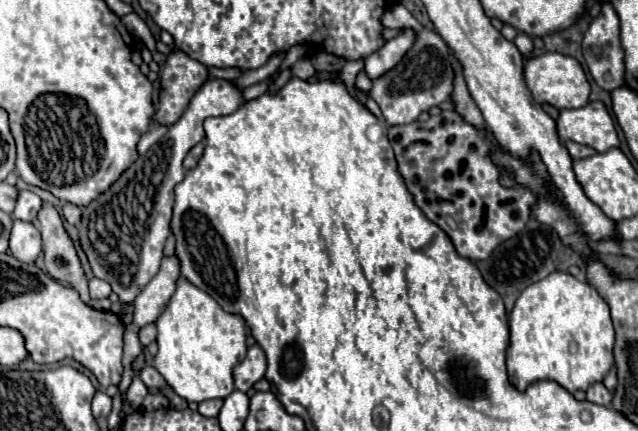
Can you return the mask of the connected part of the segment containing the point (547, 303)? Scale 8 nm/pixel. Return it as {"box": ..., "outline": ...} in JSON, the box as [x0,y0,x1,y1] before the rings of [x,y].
{"box":[506,271,614,393],"outline":[[[554,271],[548,279],[526,287],[514,305],[514,313],[508,317],[510,325],[510,345],[506,351],[508,379],[518,391],[526,391],[534,381],[556,381],[568,393],[586,391],[592,383],[604,379],[612,367],[612,347],[614,347],[614,327],[606,301],[598,295],[594,287],[578,281],[568,273]]]}

